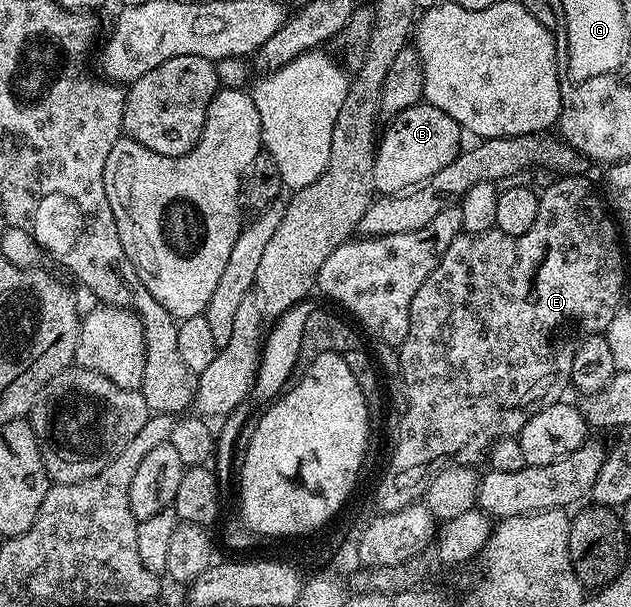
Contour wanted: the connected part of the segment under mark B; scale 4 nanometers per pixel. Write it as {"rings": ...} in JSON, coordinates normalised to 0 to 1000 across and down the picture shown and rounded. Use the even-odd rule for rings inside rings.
{"rings":[[[669,170],[658,176],[645,176],[637,186],[628,188],[616,208],[609,208],[597,236],[594,255],[594,313],[599,320],[640,318],[643,311],[666,305],[683,288],[702,282],[708,269],[723,262],[732,244],[731,208],[715,196],[696,176]]]}

